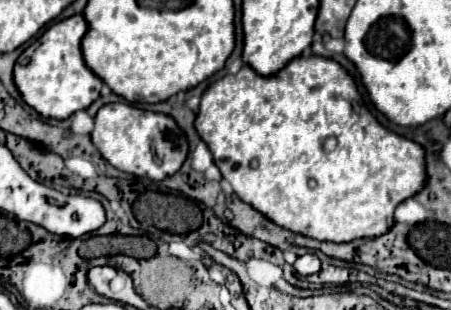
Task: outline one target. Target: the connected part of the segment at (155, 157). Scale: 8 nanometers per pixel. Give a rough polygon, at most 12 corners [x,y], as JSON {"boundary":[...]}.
{"boundary":[[128,103],[96,113],[92,143],[110,165],[154,181],[188,143],[168,115]]}

